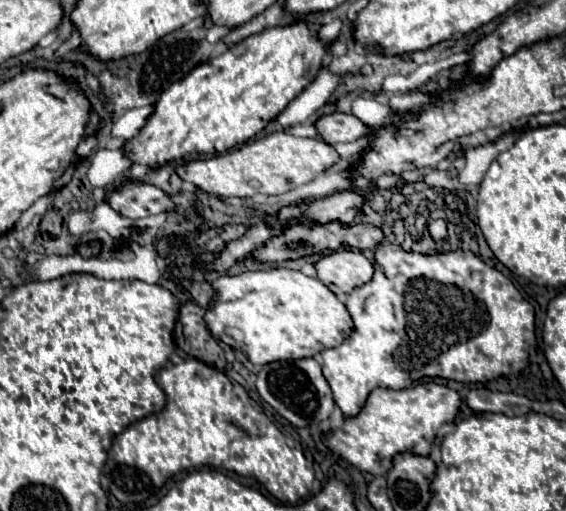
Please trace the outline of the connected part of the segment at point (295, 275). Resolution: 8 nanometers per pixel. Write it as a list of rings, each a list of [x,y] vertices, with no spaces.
[[[271,268],[271,270],[245,270],[235,276],[219,276],[211,282],[215,296],[205,312],[207,330],[221,342],[239,348],[253,364],[269,364],[275,360],[297,360],[315,356],[325,348],[339,346],[351,334],[351,316],[343,302],[317,278],[309,278],[299,270]]]

